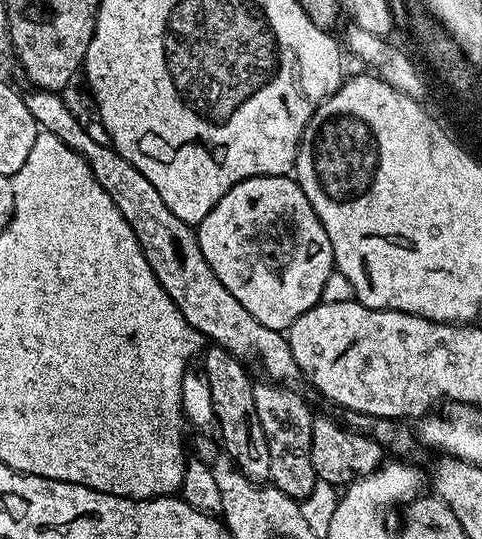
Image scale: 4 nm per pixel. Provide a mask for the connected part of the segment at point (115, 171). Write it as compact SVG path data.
M31 90L25 96L29 114L33 114L40 129L49 134L57 134L61 142L65 142L87 160L109 198L113 198L117 210L121 210L125 222L129 222L157 282L161 282L169 298L173 298L177 310L181 310L189 326L196 328L212 345L224 348L244 361L256 360L271 375L268 377L272 381L291 382L294 376L298 377L299 366L286 335L277 330L269 330L269 326L261 326L261 322L257 322L257 318L253 318L253 314L249 314L249 310L245 310L245 306L241 306L241 302L237 302L237 298L233 298L233 294L225 290L221 278L213 274L209 262L205 262L205 254L201 254L196 229L181 222L181 218L177 218L177 214L173 214L173 210L169 210L165 202L161 202L161 194L157 194L153 182L149 182L149 178L145 178L145 174L141 174L137 166L130 164L120 152L106 143L98 144L79 125L78 118L71 113L70 106L63 98L58 92L42 90Z

